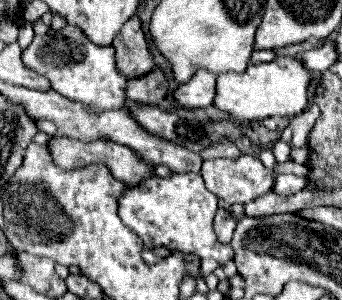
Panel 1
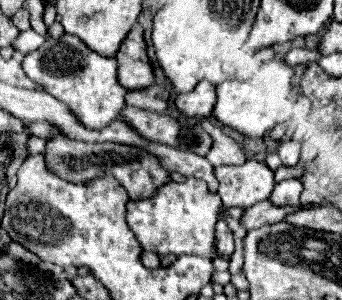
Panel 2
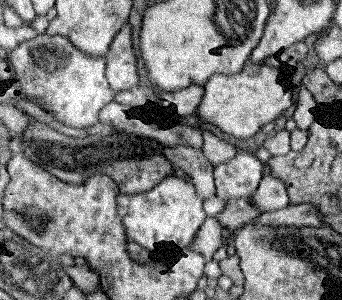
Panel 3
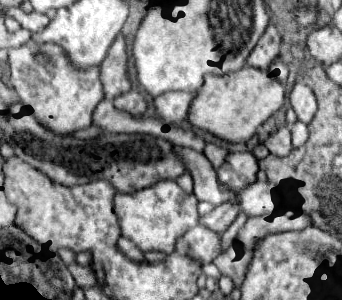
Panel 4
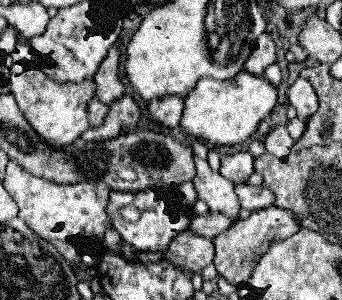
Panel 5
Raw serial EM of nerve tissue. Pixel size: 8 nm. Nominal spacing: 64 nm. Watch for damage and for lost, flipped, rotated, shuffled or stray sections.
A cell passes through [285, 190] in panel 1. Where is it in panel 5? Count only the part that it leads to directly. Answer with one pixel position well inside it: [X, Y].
[252, 198]

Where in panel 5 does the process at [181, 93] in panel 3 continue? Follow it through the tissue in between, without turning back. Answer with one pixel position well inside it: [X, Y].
[167, 112]

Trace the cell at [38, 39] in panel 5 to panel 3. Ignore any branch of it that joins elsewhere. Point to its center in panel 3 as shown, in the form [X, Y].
[91, 18]

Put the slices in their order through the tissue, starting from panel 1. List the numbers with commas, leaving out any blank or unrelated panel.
1, 2, 3, 4, 5

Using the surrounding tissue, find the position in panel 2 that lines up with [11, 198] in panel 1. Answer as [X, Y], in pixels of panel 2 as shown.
[18, 204]

